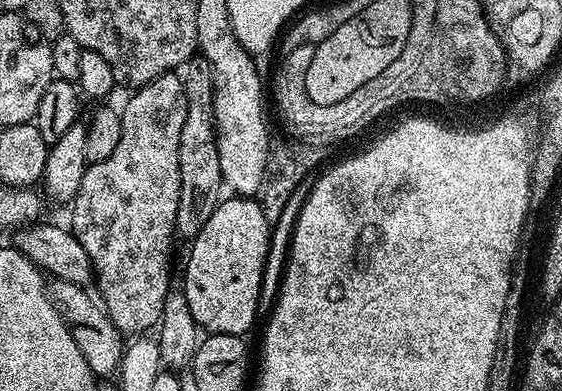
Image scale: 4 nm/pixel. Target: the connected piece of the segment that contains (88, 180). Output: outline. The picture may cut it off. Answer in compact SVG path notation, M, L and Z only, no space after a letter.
M168 72L159 78L155 78L149 84L138 87L132 94L135 95L124 106L121 106L121 140L117 140L117 148L113 148L113 156L109 156L109 160L90 163L85 176L81 180L81 188L77 188L77 196L69 206L69 210L71 210L69 229L72 234L77 236L77 240L81 240L81 248L85 248L85 252L89 252L89 260L94 277L97 279L97 286L99 282L98 297L101 299L103 309L111 317L115 327L119 329L119 333L124 336L143 336L150 331L147 330L150 326L151 329L158 327L159 317L163 311L163 301L173 288L173 282L171 282L171 249L174 248L175 242L177 243L175 221L177 220L177 202L181 192L181 168L177 168L177 144L181 144L181 124L185 124L187 101L179 75L175 72Z

